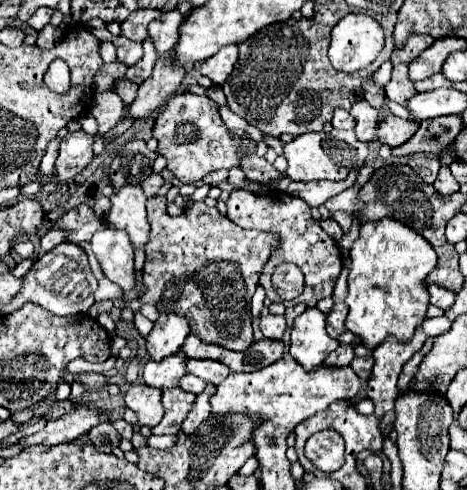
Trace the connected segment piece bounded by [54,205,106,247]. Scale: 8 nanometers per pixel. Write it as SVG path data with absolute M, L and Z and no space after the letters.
M80 205L72 211L68 211L56 225L56 229L62 227L62 229L68 229L70 235L68 235L68 243L74 243L74 245L84 245L86 241L92 239L92 235L100 229L106 227L106 223L94 215L92 207L88 205Z

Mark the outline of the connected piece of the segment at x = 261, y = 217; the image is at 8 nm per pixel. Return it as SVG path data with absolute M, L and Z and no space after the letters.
M232 191L226 205L228 205L226 217L232 223L236 223L240 227L246 227L246 229L266 227L266 229L272 229L274 233L280 233L282 245L276 251L276 257L272 257L272 261L268 261L268 265L264 267L264 273L260 277L260 285L266 289L266 297L270 301L282 303L280 295L272 289L270 277L272 277L276 265L284 263L284 261L298 265L300 271L304 273L304 279L306 279L306 287L304 287L302 295L298 295L296 303L306 303L308 307L314 307L320 299L332 295L332 291L334 291L334 281L332 279L336 279L340 275L342 255L340 255L340 249L338 249L336 241L312 219L308 203L304 203L298 197L288 195L284 191L270 191L270 193L262 193L262 195L250 193L250 191Z

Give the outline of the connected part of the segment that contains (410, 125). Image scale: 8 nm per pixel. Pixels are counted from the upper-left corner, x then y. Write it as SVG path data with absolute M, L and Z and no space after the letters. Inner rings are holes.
M386 115L378 125L378 139L388 147L398 147L406 143L418 131L418 123Z

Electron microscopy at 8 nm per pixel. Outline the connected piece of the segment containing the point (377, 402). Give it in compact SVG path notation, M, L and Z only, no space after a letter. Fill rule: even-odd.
M422 325L414 331L410 341L400 341L396 337L386 337L374 349L374 369L368 381L368 399L374 403L374 415L384 417L388 411L394 411L396 401L396 381L400 377L402 365L418 353L426 343L426 333Z

